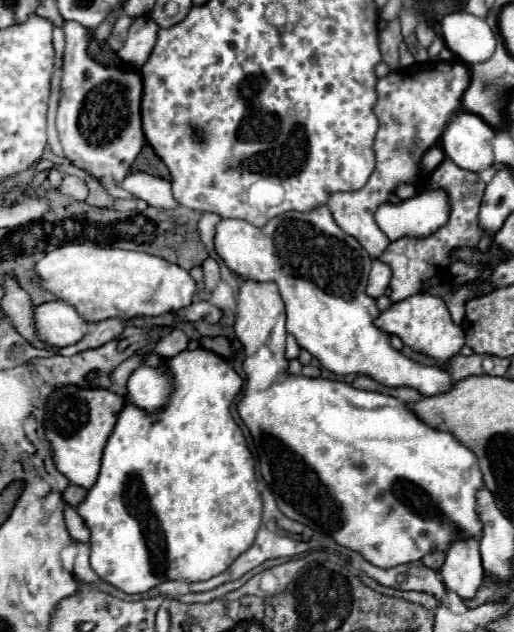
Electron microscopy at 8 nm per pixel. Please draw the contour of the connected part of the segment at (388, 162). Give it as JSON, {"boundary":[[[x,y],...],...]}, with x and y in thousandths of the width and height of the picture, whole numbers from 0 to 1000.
{"boundary":[[[897,95],[881,98],[831,98],[807,101],[784,111],[757,114],[733,130],[733,161],[726,177],[737,190],[737,206],[730,215],[730,269],[718,288],[691,304],[652,304],[640,310],[636,326],[648,335],[648,345],[663,364],[695,377],[702,389],[718,399],[722,408],[733,408],[753,389],[757,377],[741,370],[726,339],[741,320],[757,320],[757,310],[784,288],[811,288],[819,247],[854,225],[858,206],[881,174],[893,171],[897,152],[909,142],[916,127],[912,104]]]}

